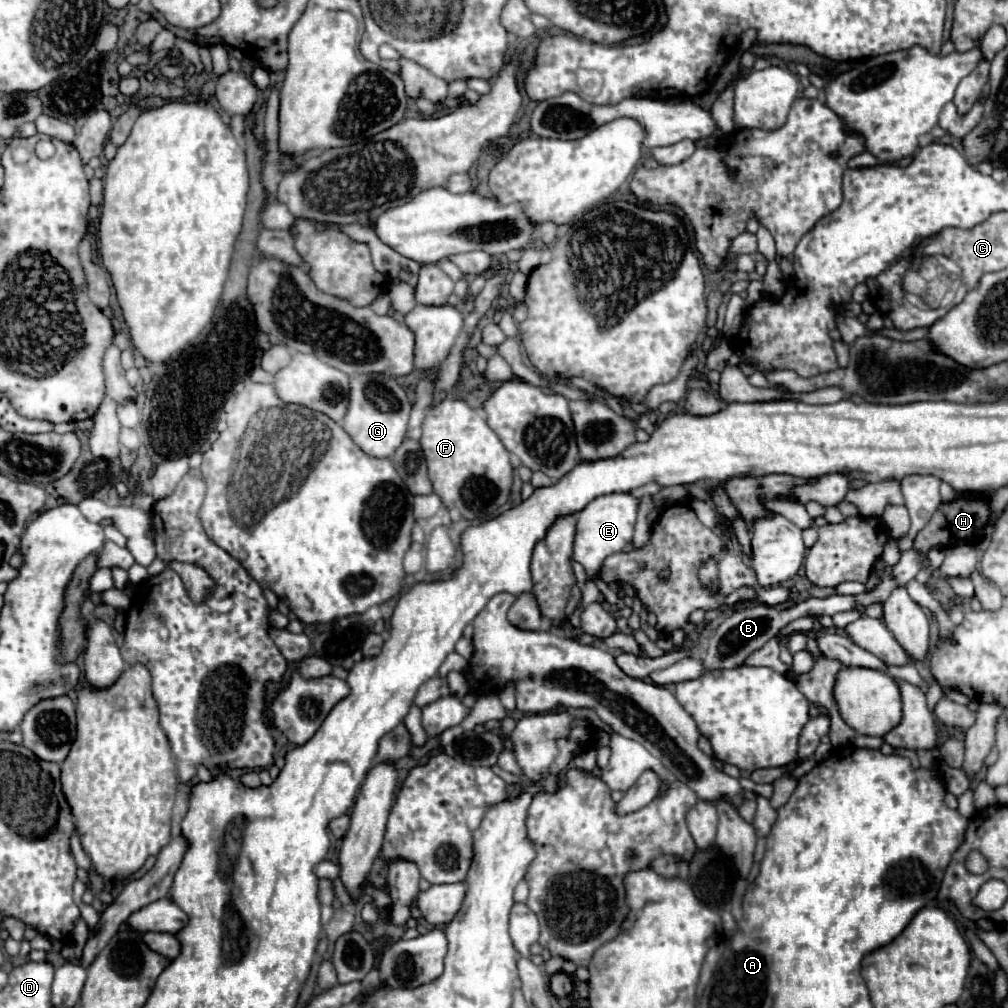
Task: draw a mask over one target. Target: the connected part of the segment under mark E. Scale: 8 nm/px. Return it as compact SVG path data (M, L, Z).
M615 492L615 494L597 496L593 502L589 502L583 510L575 514L577 534L575 534L575 546L573 546L573 560L579 562L589 576L603 566L603 560L607 556L621 552L631 542L637 508L639 508L637 498L633 498L627 492Z

